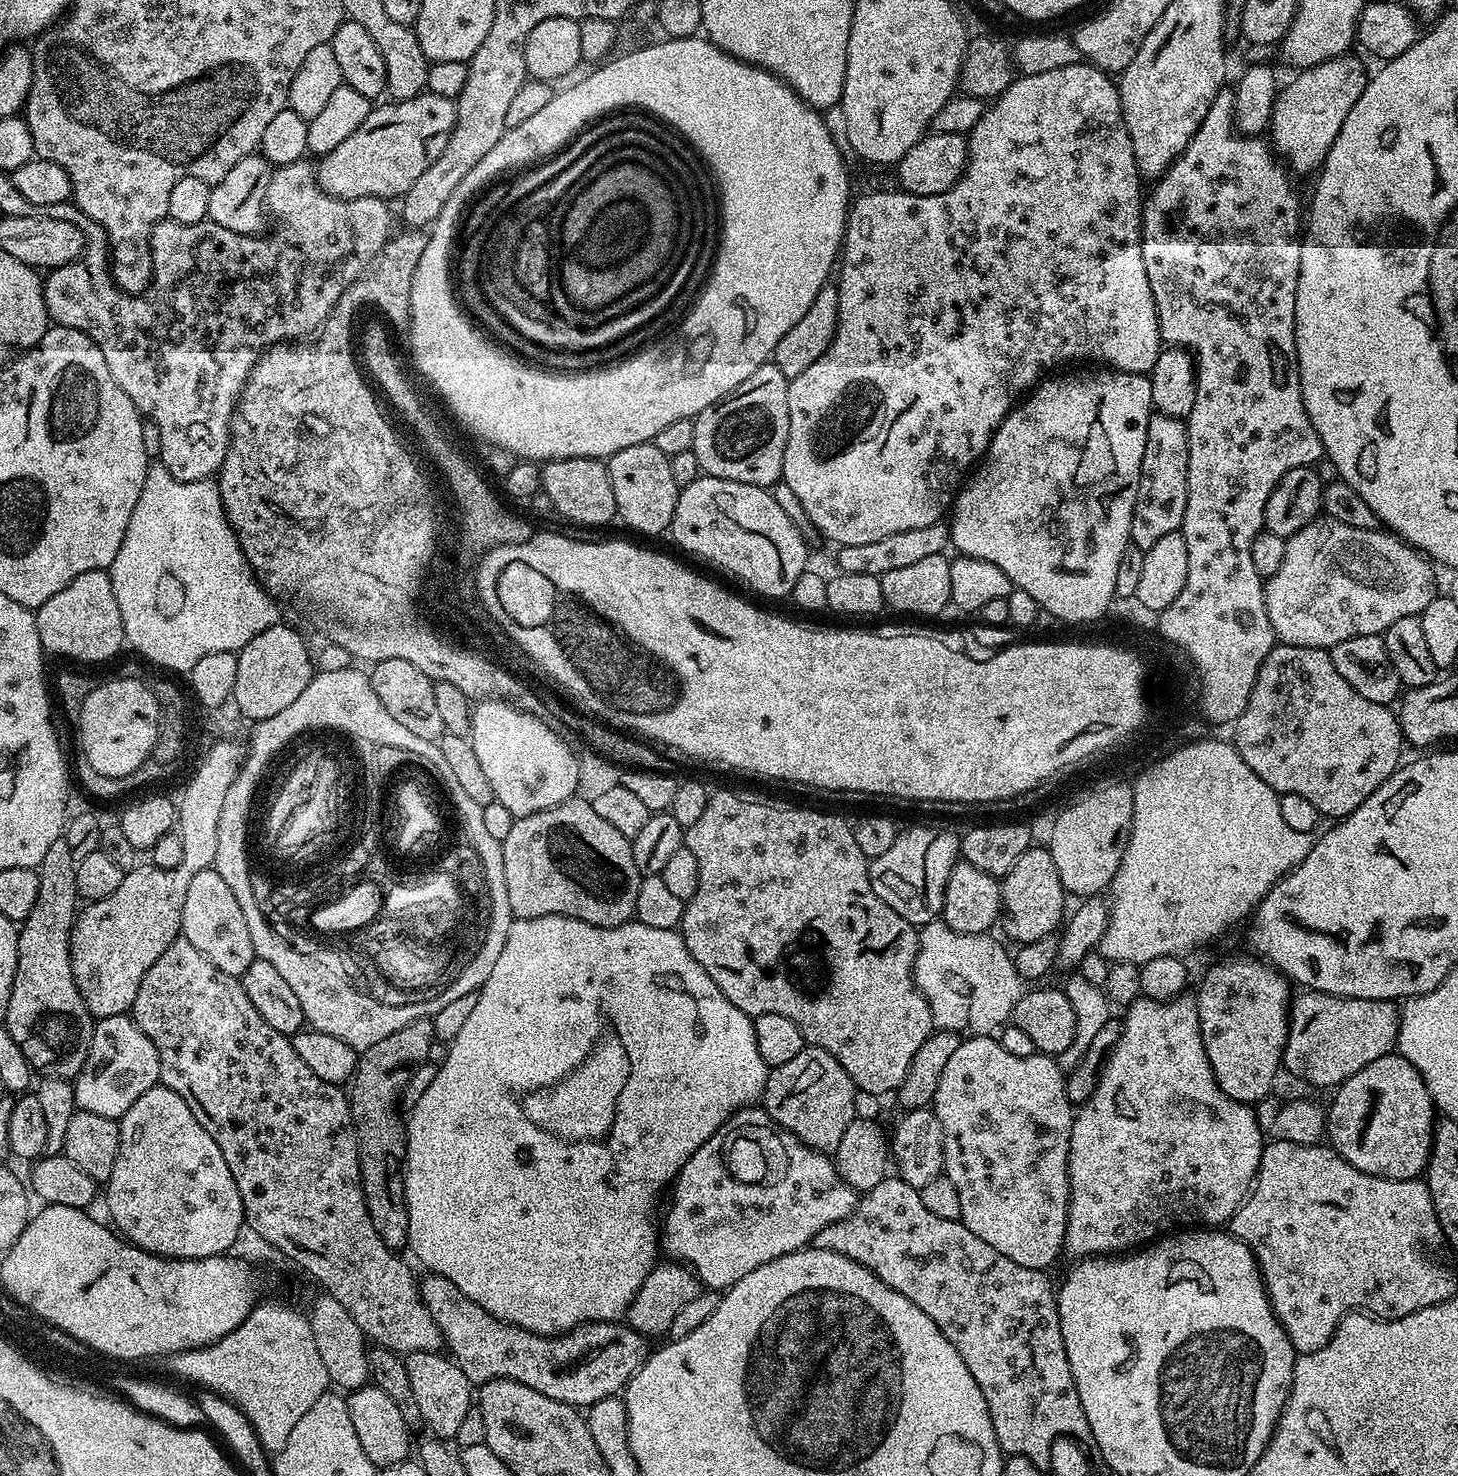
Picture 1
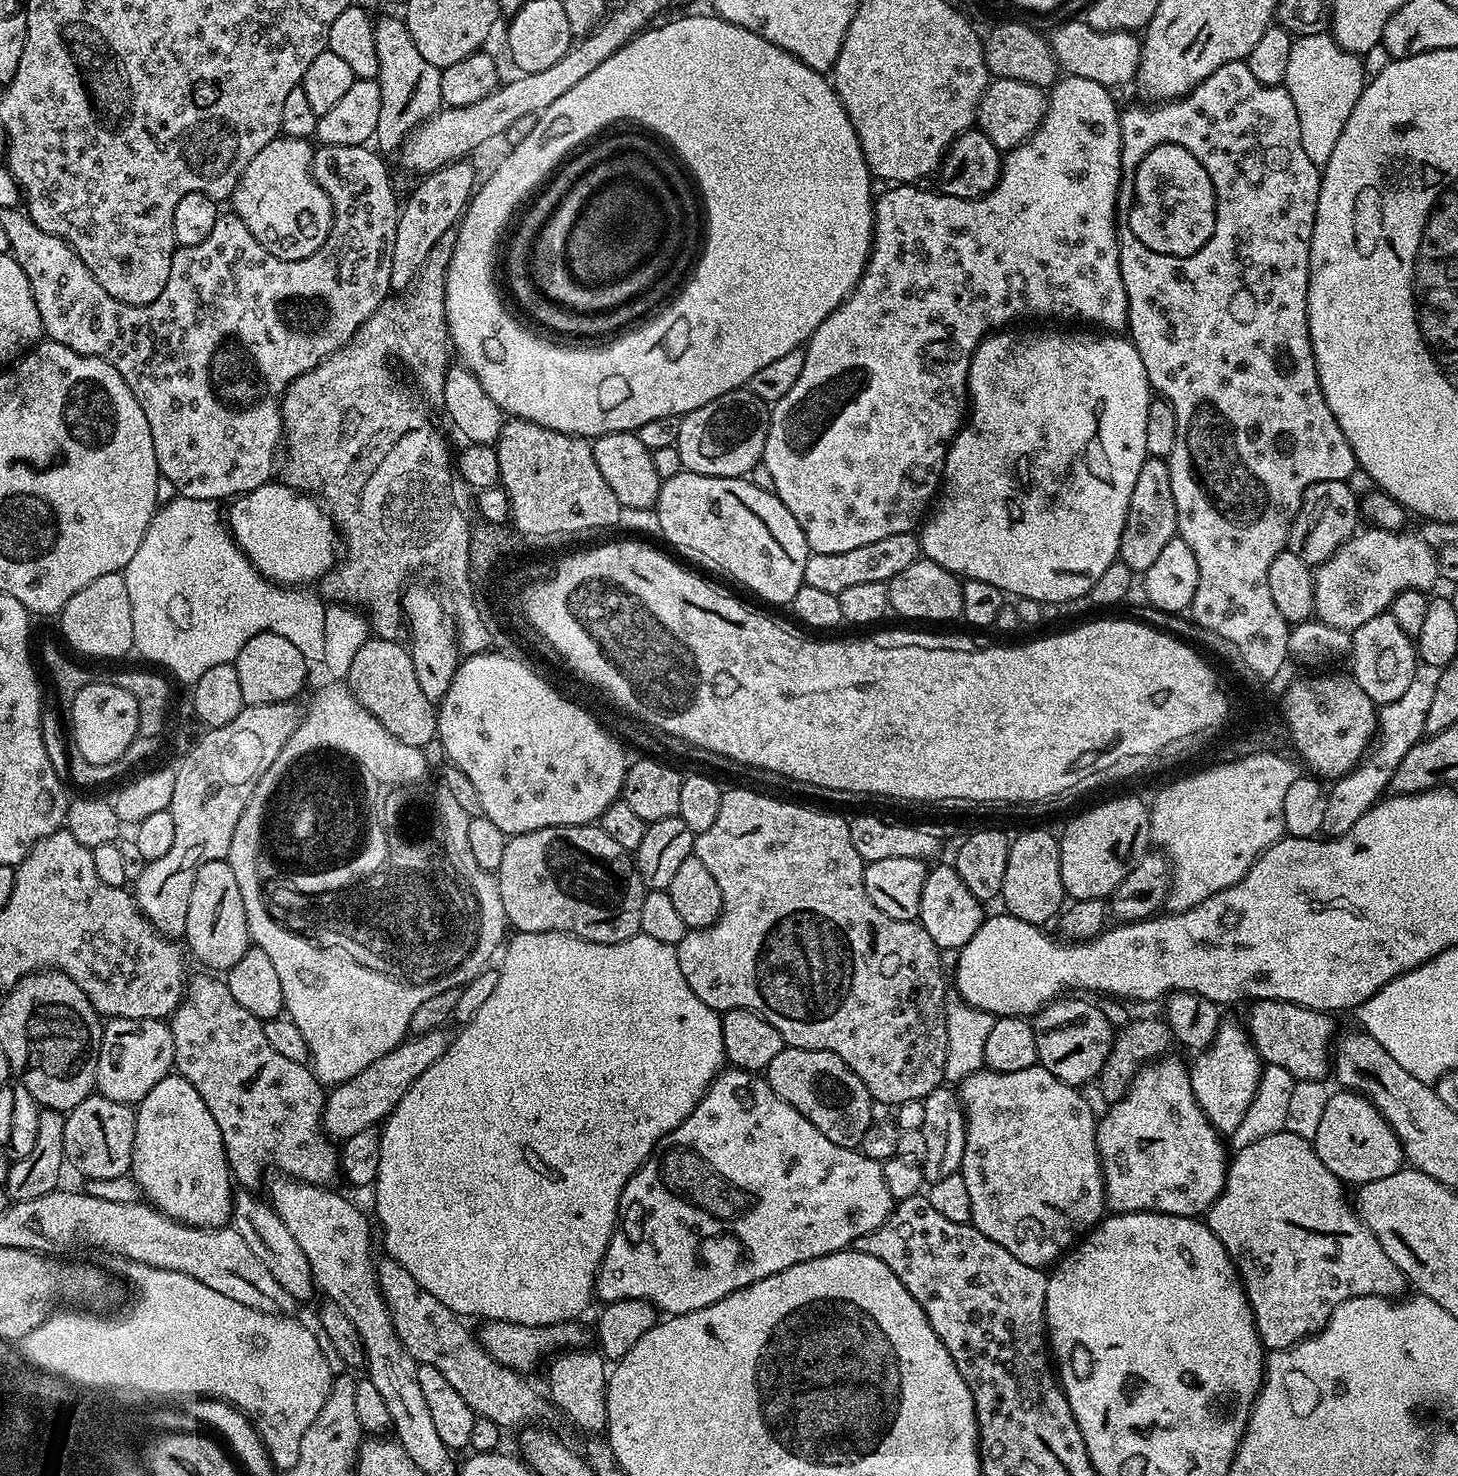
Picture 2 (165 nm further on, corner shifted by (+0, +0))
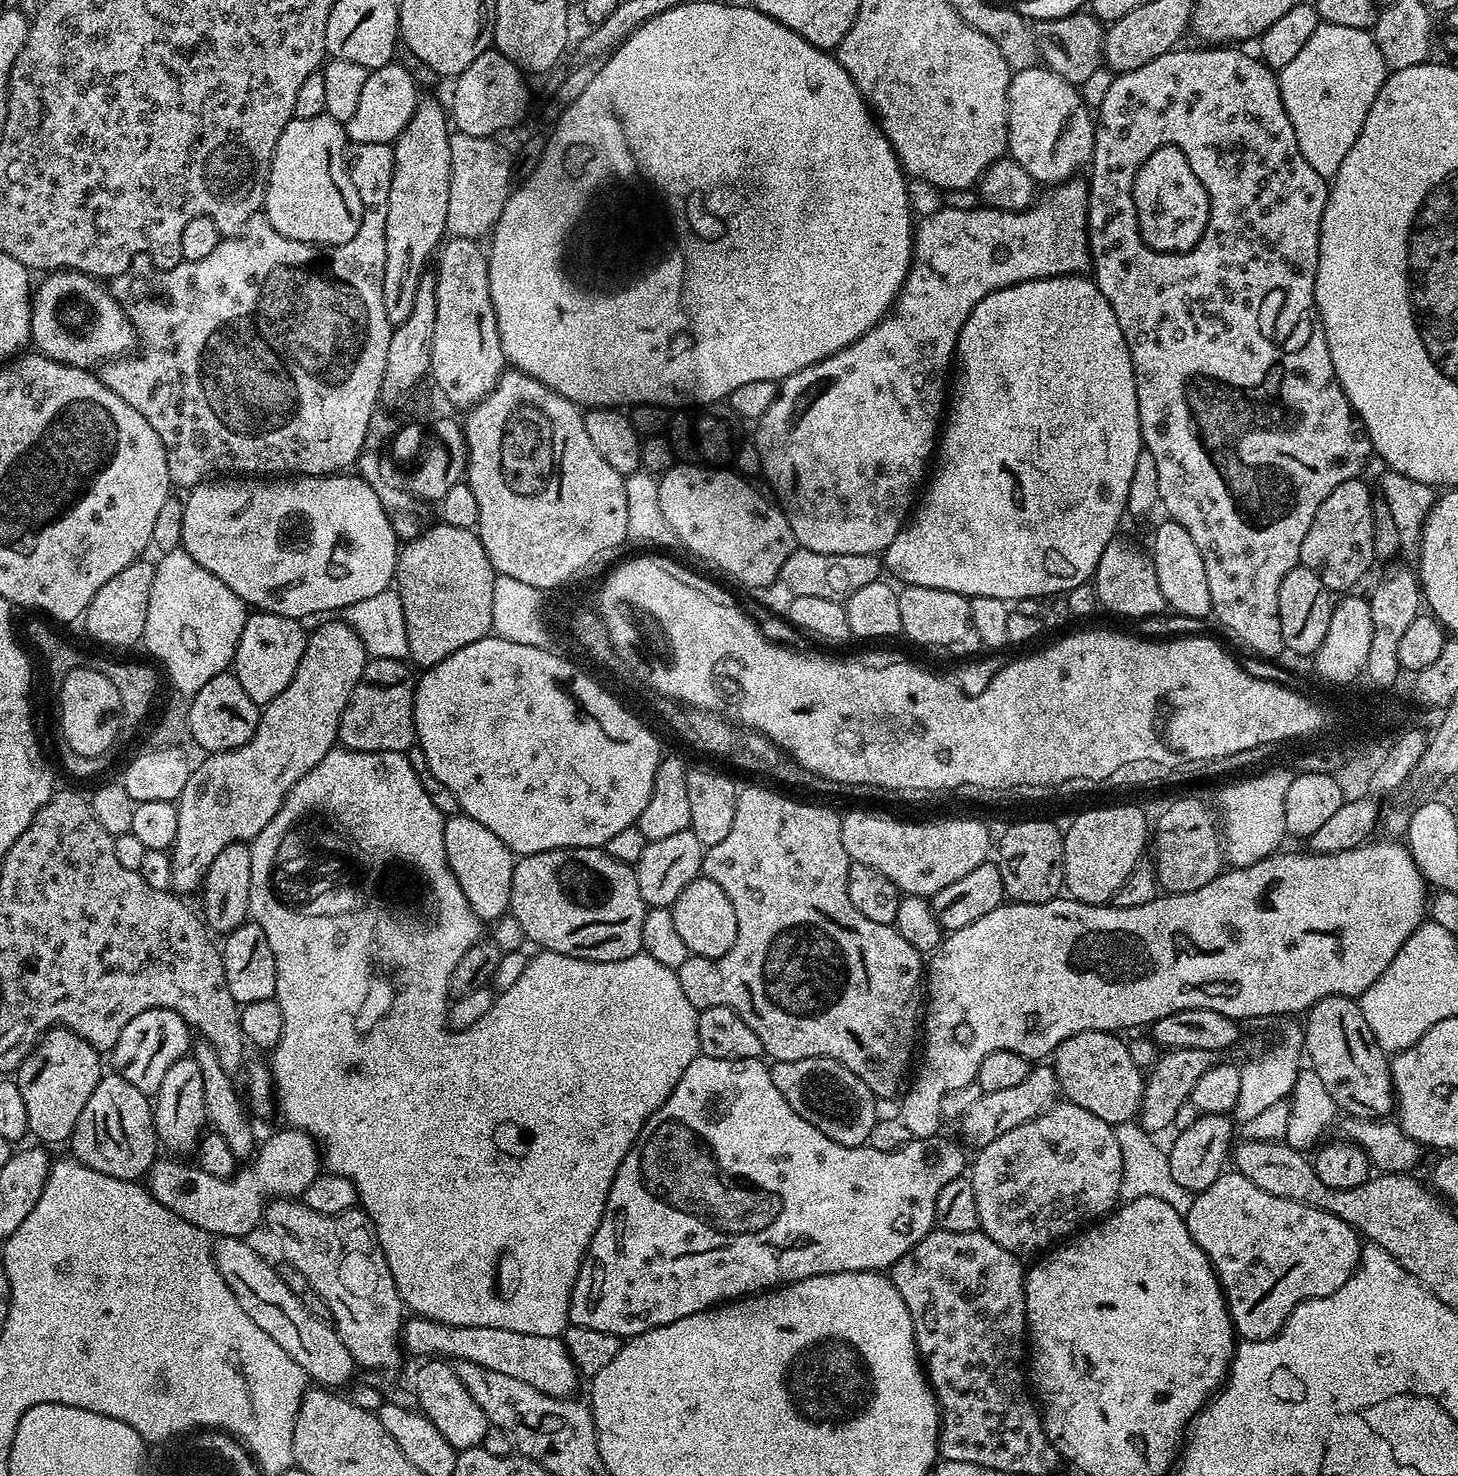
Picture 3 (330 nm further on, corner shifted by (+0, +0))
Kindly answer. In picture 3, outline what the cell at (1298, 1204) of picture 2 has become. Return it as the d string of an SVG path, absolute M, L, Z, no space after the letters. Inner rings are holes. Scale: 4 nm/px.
M1218 1179L1214 1186L1193 1195L1192 1205L1186 1213L1188 1229L1194 1242L1198 1242L1200 1249L1208 1255L1216 1277L1220 1279L1220 1289L1228 1304L1228 1317L1232 1320L1235 1335L1245 1340L1265 1340L1280 1331L1288 1321L1288 1315L1302 1301L1329 1296L1341 1288L1360 1263L1362 1244L1352 1225L1337 1216L1321 1215L1320 1228L1283 1228L1280 1224L1271 1228L1252 1212L1224 1208L1224 1183L1223 1179Z

